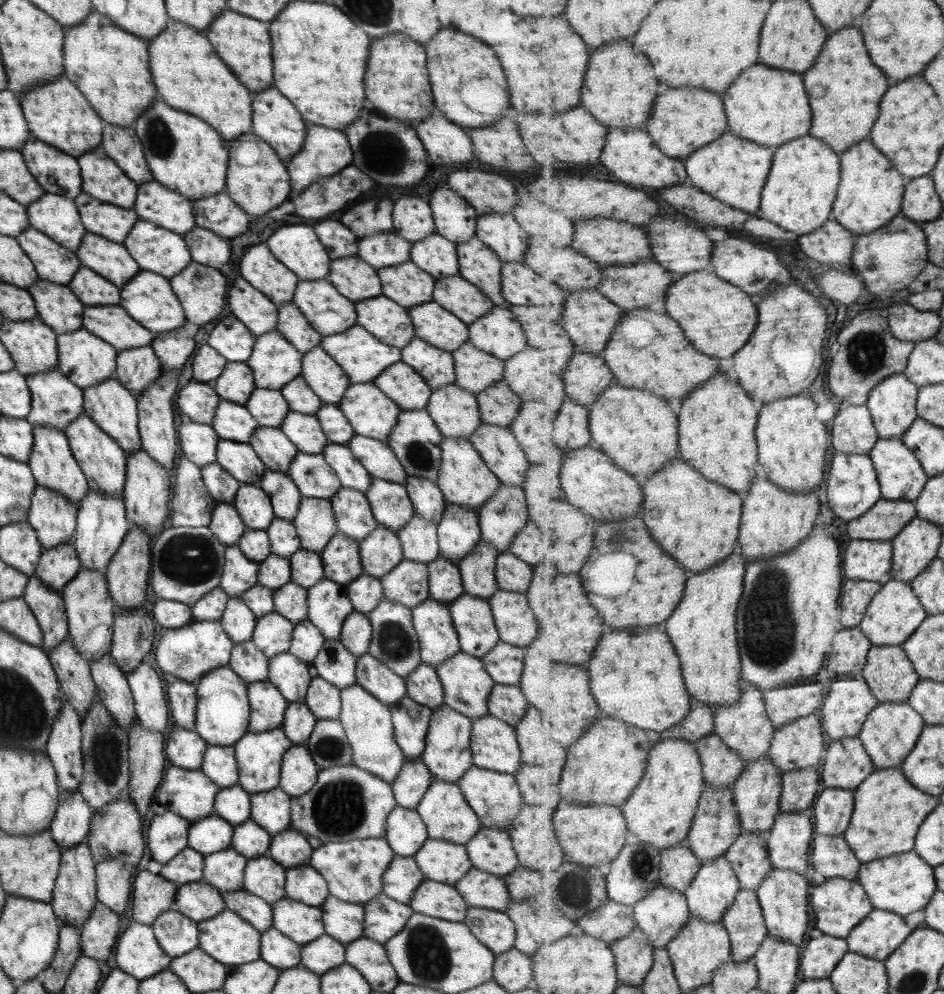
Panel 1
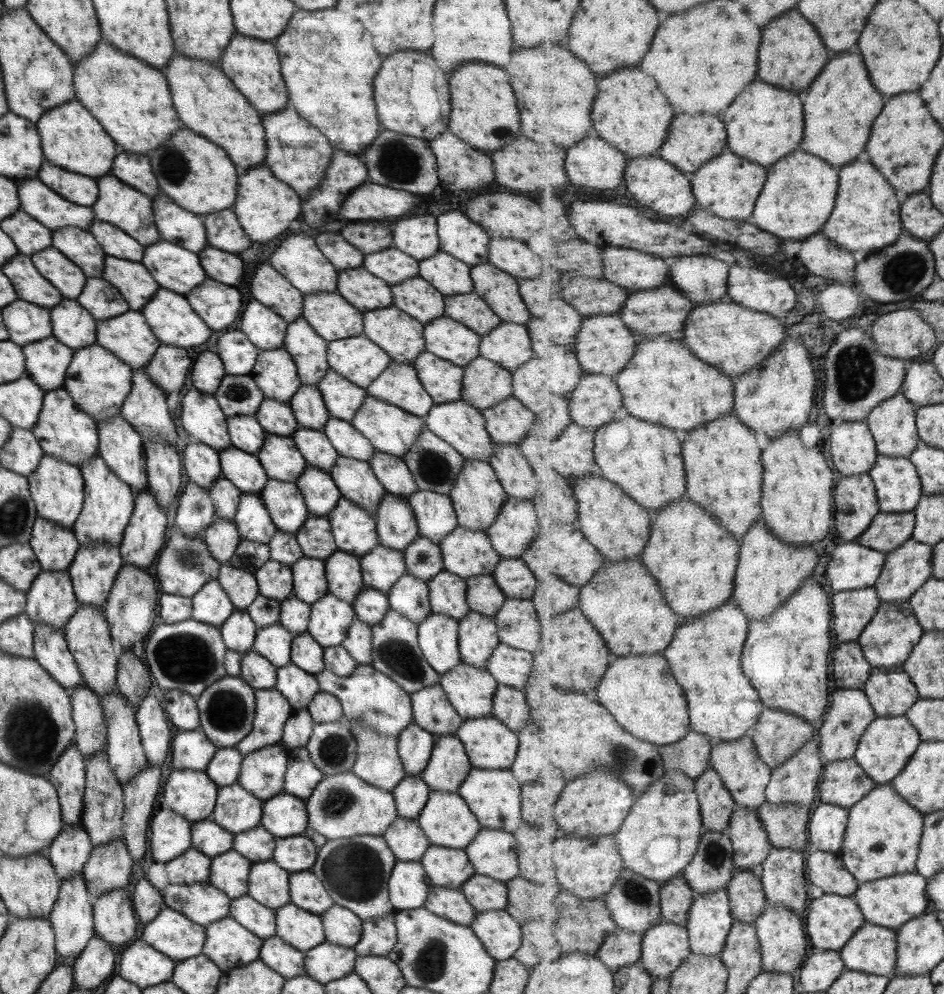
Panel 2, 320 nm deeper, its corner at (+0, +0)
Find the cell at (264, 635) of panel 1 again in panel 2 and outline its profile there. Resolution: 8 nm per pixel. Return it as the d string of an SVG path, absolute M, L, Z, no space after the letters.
M278 622L263 626L257 629L250 650L260 654L274 667L281 668L290 663L292 637Z

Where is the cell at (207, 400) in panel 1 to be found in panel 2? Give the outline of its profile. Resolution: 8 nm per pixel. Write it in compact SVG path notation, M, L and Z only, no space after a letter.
M192 387L183 395L180 409L183 430L190 440L216 451L231 447L226 416L221 412L214 395L201 394Z

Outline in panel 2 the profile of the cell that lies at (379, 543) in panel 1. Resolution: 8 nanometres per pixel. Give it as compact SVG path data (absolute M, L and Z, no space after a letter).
M377 545L358 557L364 587L386 594L404 573L404 556L398 550Z

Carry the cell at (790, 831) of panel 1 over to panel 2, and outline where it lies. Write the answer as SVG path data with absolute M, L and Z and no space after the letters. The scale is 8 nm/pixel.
M774 847L760 867L760 879L768 902L789 907L803 916L807 908L807 876L805 876L804 852Z

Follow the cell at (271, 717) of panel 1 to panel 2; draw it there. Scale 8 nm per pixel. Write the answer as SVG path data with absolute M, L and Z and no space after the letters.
M274 688L255 690L254 699L255 710L251 730L234 746L242 757L264 746L280 742L283 725L293 711L285 698Z

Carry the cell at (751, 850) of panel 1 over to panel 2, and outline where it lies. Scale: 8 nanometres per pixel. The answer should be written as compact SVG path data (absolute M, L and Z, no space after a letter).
M734 870L732 881L725 888L728 891L733 918L743 923L755 923L768 903L764 883L757 870Z

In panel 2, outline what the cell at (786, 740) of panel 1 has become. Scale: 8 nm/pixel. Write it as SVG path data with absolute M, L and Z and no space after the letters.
M810 740L785 764L772 770L772 780L766 791L766 801L781 805L815 806L817 786L823 772L822 754L819 744Z

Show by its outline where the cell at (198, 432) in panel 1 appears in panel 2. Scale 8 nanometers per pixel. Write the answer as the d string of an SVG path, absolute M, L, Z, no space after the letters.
M190 440L183 450L183 470L193 484L208 490L222 474L218 451Z

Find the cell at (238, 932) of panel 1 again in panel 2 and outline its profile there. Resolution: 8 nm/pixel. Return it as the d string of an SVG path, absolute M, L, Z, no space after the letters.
M230 917L204 926L204 931L206 937L202 954L223 973L258 959L263 940Z

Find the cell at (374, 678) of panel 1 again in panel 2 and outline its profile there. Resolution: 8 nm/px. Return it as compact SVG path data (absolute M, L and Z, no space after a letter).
M356 665L355 670L344 677L338 677L323 669L319 674L315 674L315 678L321 692L330 694L339 701L346 725L352 720L377 734L396 738L401 730L412 722L410 695L371 665Z

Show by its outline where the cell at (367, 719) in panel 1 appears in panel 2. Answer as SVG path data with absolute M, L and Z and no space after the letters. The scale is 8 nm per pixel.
M352 720L347 726L356 742L356 759L351 773L370 786L391 793L406 777L396 751L396 739L377 734Z

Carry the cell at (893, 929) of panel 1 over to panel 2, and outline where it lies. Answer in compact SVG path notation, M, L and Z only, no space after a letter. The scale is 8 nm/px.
M865 922L840 953L849 970L892 977L898 961L897 930Z

